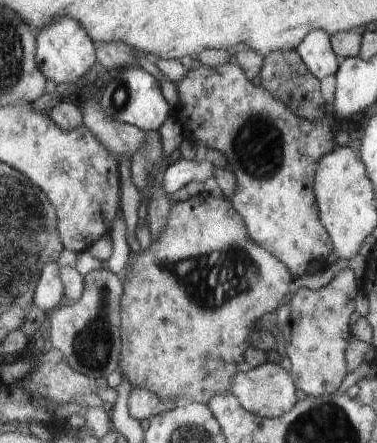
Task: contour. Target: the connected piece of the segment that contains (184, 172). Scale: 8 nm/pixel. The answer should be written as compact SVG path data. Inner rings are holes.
M176 157L174 164L166 171L166 177L161 182L161 188L172 197L178 189L182 189L190 181L199 181L202 185L212 174L212 166L206 160L197 162Z

